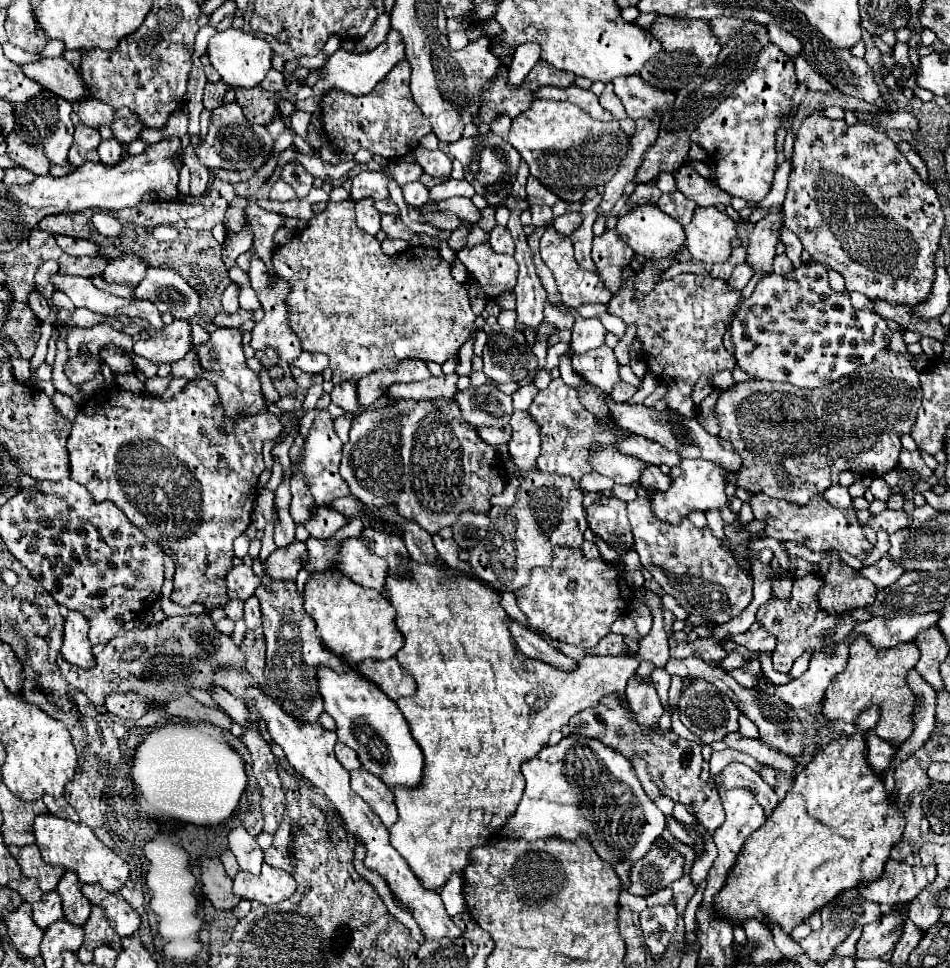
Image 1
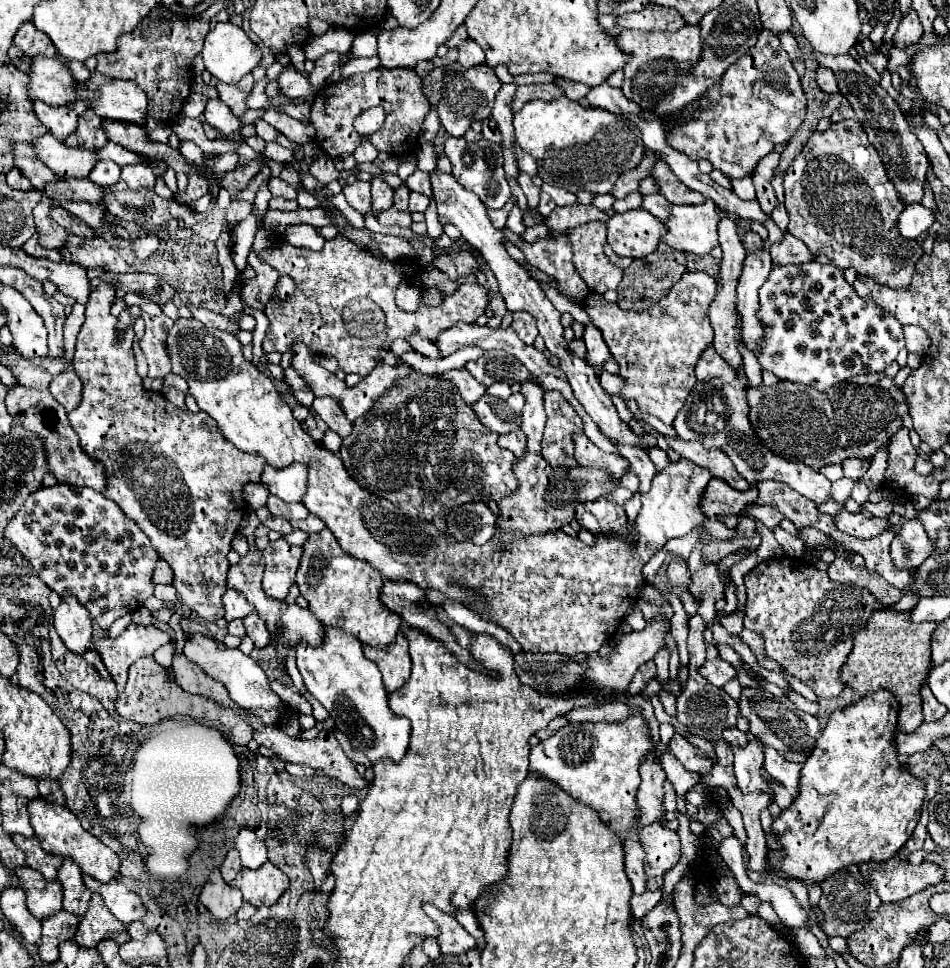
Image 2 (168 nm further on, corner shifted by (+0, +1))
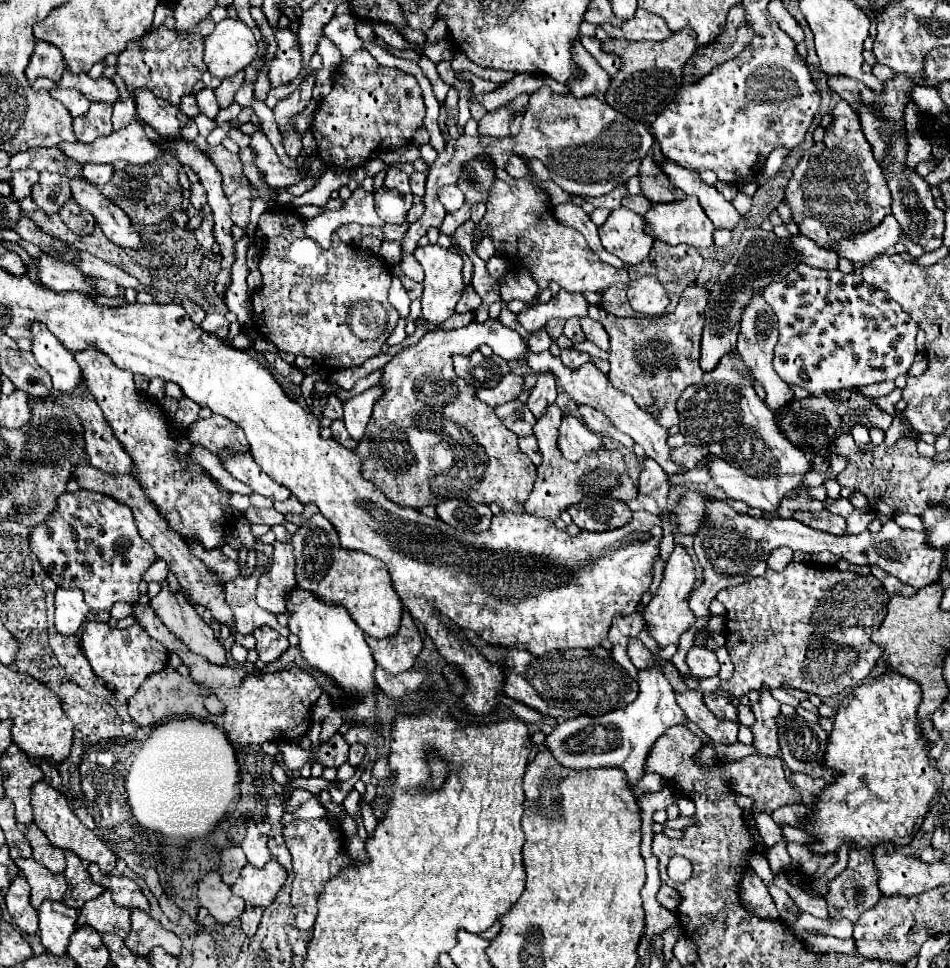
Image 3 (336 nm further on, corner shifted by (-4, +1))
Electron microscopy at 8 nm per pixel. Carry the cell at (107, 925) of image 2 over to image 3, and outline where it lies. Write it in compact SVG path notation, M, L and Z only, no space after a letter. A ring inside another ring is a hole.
M105 891L99 897L87 901L87 905L83 905L77 917L77 925L79 927L91 925L101 935L115 933L121 939L125 939L131 929L129 917L131 917L131 911L115 905L115 901L111 899L111 891Z

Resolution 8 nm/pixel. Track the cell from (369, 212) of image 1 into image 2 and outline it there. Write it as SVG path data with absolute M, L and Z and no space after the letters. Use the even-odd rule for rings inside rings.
M373 179L371 181L371 213L377 217L381 211L387 211L393 207L393 189L383 181L383 179Z

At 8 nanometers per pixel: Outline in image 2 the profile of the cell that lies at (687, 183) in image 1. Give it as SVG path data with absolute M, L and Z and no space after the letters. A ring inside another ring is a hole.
M657 161L651 175L653 175L653 177L657 179L657 183L661 185L661 195L665 195L671 203L675 203L675 205L687 205L687 203L697 205L697 203L703 201L703 195L687 189L687 187L675 177L675 173L671 173L671 169L667 169L667 163L665 163L665 161Z

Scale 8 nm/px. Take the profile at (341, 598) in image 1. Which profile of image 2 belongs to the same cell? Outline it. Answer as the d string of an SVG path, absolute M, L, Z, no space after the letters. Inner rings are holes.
M329 529L309 535L303 545L301 565L295 580L301 595L309 603L309 611L323 623L323 627L343 629L355 635L363 645L379 649L385 649L391 641L395 641L401 627L401 617L389 611L379 599L383 585L381 573L367 565L367 561L359 561L357 557L343 553Z

